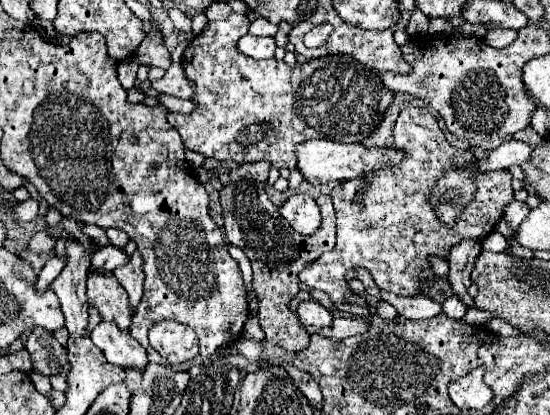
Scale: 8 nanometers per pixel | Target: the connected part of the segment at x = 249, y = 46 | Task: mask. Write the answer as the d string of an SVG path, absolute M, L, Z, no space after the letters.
M246 34L240 42L238 42L238 48L240 52L244 52L246 56L252 56L252 58L272 58L274 56L274 50L276 50L276 40L274 36L266 36L266 38L260 38L260 36L252 36L252 34Z

